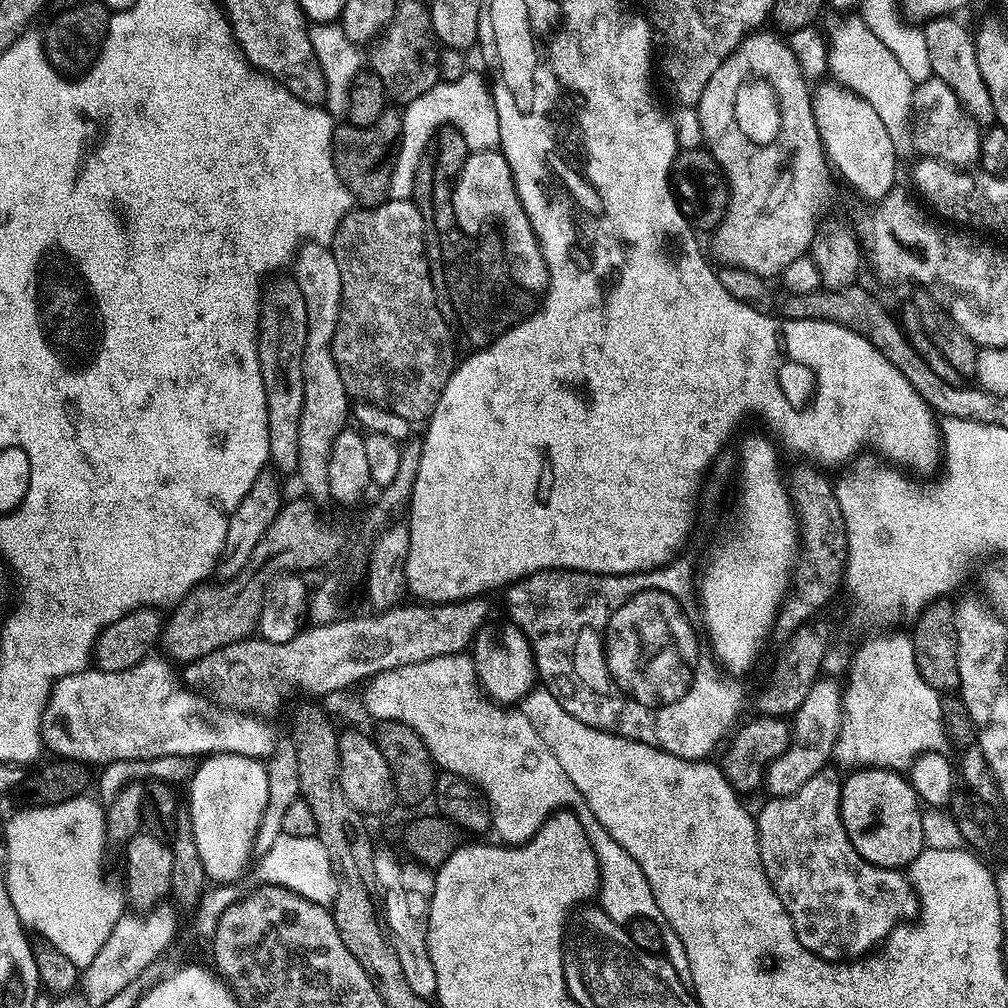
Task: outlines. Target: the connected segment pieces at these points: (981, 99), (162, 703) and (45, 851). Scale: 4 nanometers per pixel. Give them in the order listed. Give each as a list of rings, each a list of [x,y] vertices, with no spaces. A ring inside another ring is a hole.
[[[937,18],[923,25],[927,53],[930,58],[932,75],[938,77],[959,98],[960,104],[968,115],[981,126],[988,126],[996,119],[994,102],[990,102],[990,90],[986,90],[986,78],[982,78],[982,69],[978,66],[976,41],[971,31],[967,32],[956,18]]]
[[[159,659],[143,660],[130,670],[85,670],[61,676],[52,686],[52,695],[40,721],[43,747],[57,752],[57,757],[89,766],[119,760],[149,760],[170,754],[193,758],[222,752],[257,758],[273,755],[278,738],[268,725],[271,723],[224,708],[182,686],[177,677],[177,681],[172,677],[173,665],[167,659]]]
[[[69,802],[67,804],[46,804],[43,806],[27,806],[16,812],[8,820],[4,828],[4,848],[8,851],[8,873],[3,873],[10,902],[14,902],[14,910],[18,910],[18,918],[25,929],[45,936],[66,959],[77,964],[77,969],[84,969],[93,961],[110,937],[115,923],[125,915],[126,900],[108,885],[104,877],[104,831],[103,807],[85,802]]]

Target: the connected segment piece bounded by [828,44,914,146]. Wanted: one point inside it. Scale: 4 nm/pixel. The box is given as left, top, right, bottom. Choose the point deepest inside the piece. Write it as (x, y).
(877, 76)

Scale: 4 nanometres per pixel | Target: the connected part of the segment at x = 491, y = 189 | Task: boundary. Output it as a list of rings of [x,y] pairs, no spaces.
[[[499,150],[469,152],[458,169],[458,175],[456,189],[450,196],[456,227],[466,234],[472,234],[483,220],[488,224],[497,224],[504,239],[502,249],[506,269],[513,283],[529,294],[543,293],[548,287],[548,263],[534,234],[534,226],[530,226],[530,218],[526,218],[526,210],[518,198],[516,183],[504,153]]]

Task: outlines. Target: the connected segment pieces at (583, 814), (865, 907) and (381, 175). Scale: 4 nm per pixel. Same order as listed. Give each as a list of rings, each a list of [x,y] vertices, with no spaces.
[[[587,806],[581,807],[578,812],[582,826],[588,832],[592,840],[592,847],[596,849],[597,857],[600,860],[600,887],[598,889],[598,904],[604,912],[610,914],[610,918],[617,924],[627,925],[629,920],[636,916],[660,916],[660,907],[650,890],[650,882],[646,882],[646,874],[642,874],[642,866],[614,842],[614,838],[601,826]]]
[[[825,766],[794,794],[765,799],[754,824],[766,878],[770,878],[778,898],[782,898],[782,906],[786,906],[794,922],[798,942],[816,956],[833,962],[858,960],[871,953],[884,943],[897,924],[911,917],[918,908],[916,893],[903,871],[874,866],[854,850],[840,817],[841,783],[841,777]]]
[[[385,110],[382,118],[370,126],[354,126],[340,122],[332,130],[332,157],[336,173],[353,201],[360,206],[383,204],[392,190],[392,175],[396,169],[396,153],[400,137],[404,134],[404,122],[399,111]]]

